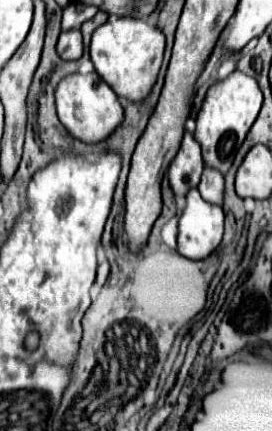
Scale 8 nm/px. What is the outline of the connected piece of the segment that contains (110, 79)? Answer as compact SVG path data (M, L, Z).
M113 16L95 30L89 50L97 74L115 90L115 94L123 96L125 100L139 102L151 94L151 88L157 82L163 62L165 36L143 20Z

